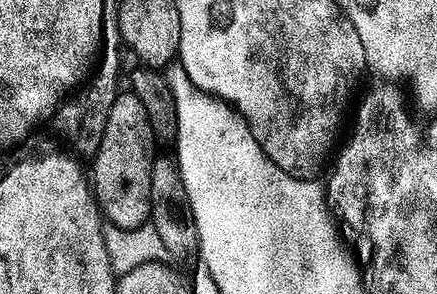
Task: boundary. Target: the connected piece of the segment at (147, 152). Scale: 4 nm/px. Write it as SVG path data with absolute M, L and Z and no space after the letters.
M119 92L104 127L104 139L100 139L100 147L92 155L94 197L103 218L117 229L139 229L150 221L151 174L156 156L154 144L156 138L152 123L148 123L148 111L144 111L144 103L140 103L140 99L136 99L132 92Z

